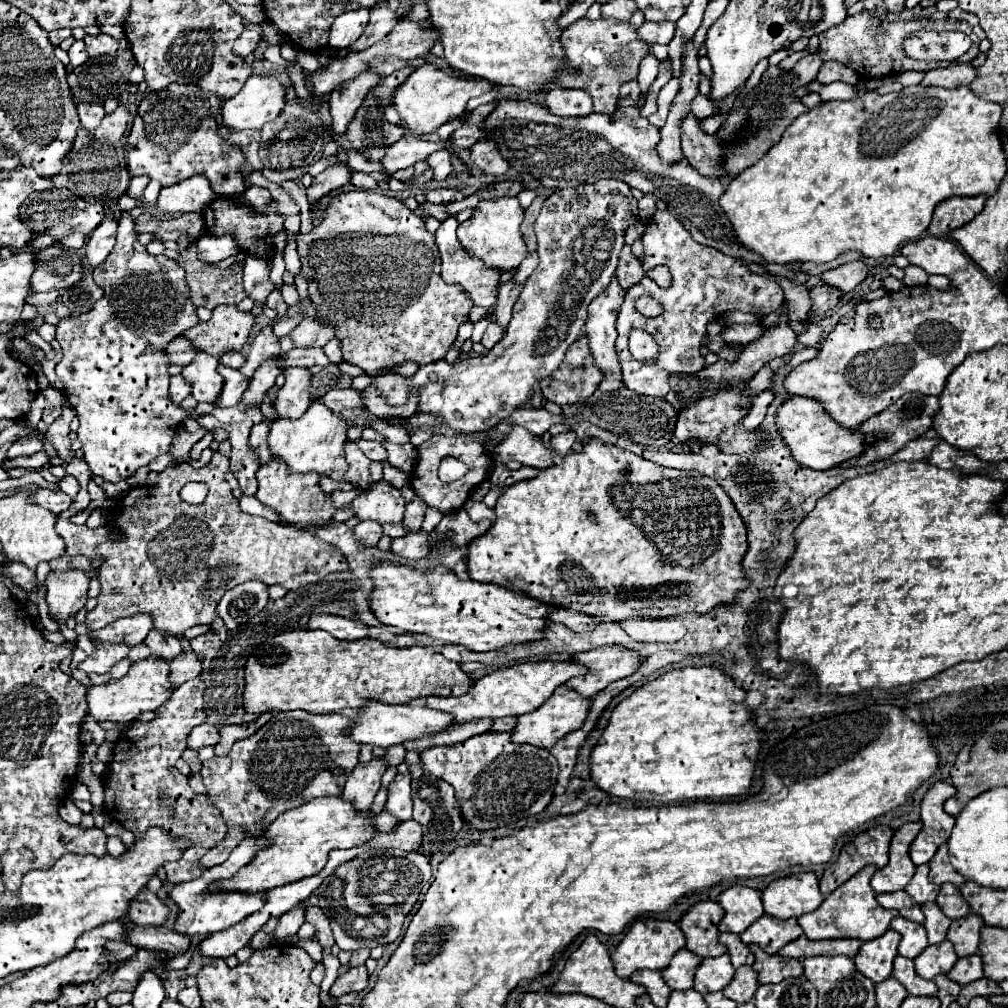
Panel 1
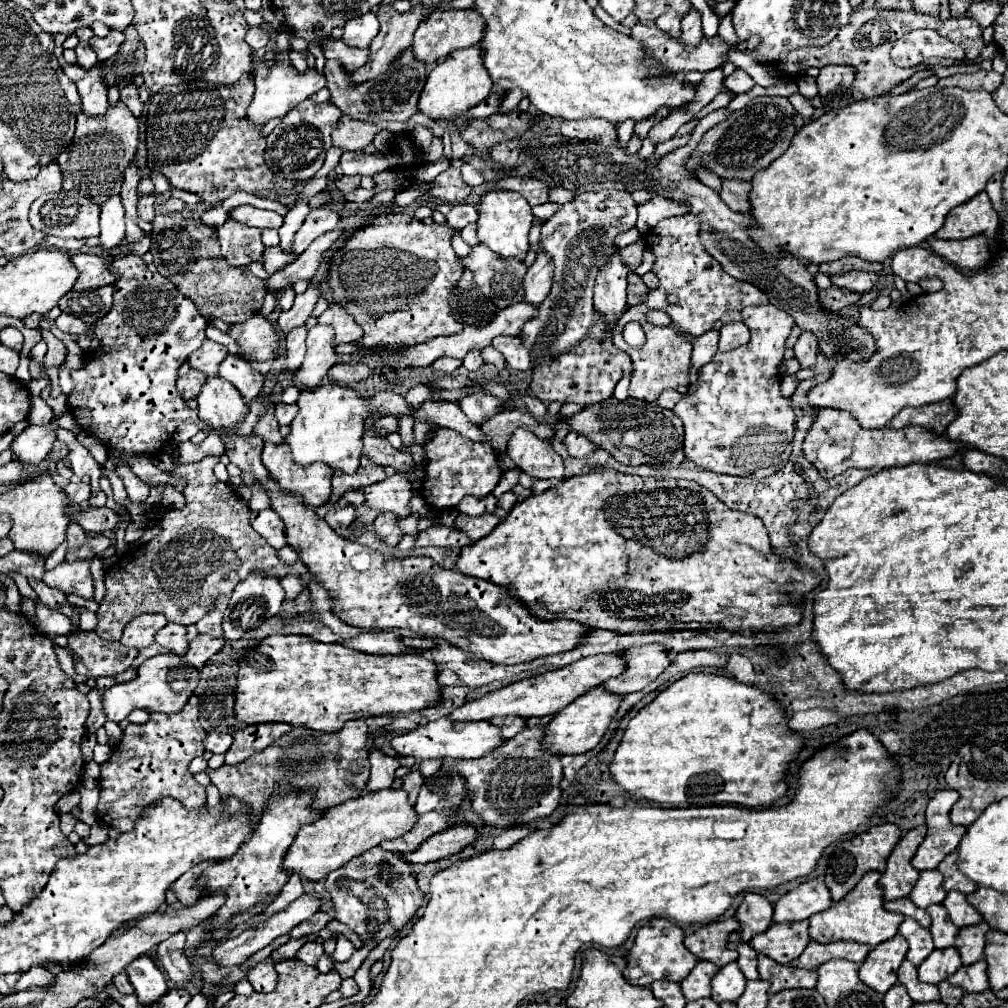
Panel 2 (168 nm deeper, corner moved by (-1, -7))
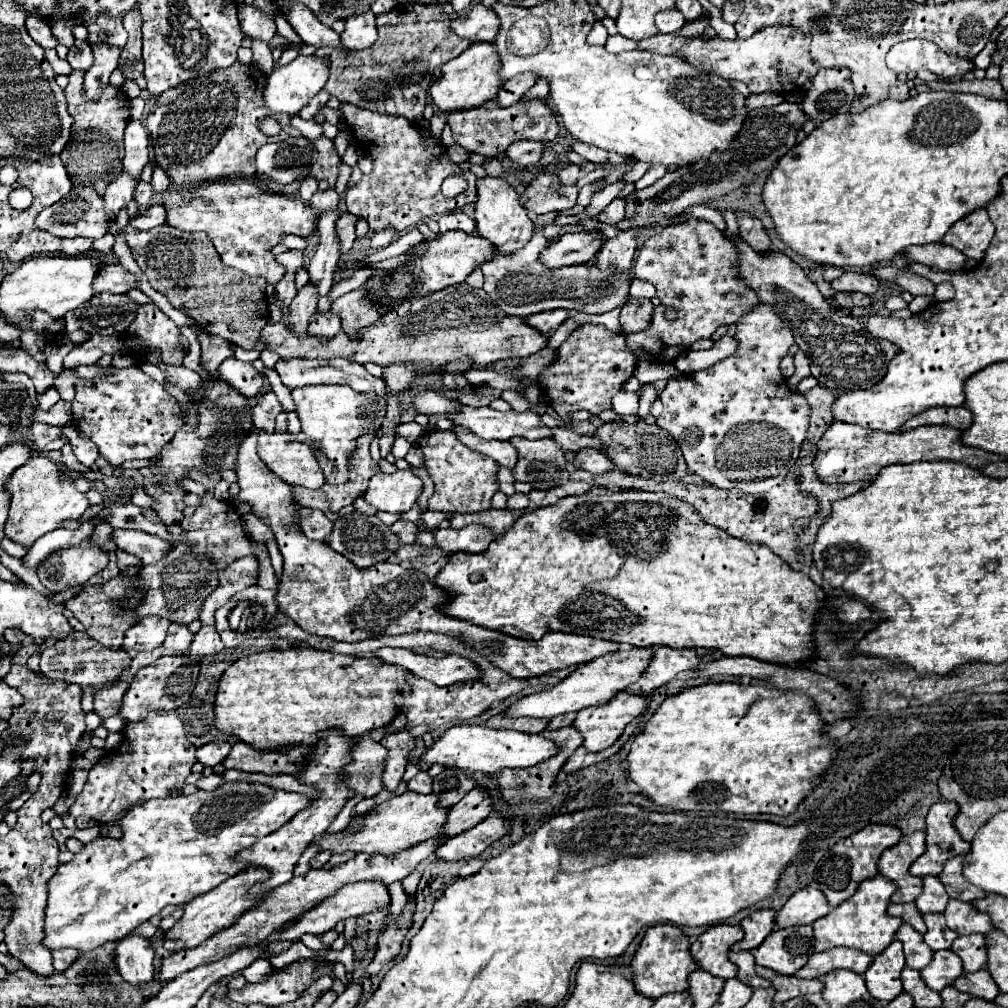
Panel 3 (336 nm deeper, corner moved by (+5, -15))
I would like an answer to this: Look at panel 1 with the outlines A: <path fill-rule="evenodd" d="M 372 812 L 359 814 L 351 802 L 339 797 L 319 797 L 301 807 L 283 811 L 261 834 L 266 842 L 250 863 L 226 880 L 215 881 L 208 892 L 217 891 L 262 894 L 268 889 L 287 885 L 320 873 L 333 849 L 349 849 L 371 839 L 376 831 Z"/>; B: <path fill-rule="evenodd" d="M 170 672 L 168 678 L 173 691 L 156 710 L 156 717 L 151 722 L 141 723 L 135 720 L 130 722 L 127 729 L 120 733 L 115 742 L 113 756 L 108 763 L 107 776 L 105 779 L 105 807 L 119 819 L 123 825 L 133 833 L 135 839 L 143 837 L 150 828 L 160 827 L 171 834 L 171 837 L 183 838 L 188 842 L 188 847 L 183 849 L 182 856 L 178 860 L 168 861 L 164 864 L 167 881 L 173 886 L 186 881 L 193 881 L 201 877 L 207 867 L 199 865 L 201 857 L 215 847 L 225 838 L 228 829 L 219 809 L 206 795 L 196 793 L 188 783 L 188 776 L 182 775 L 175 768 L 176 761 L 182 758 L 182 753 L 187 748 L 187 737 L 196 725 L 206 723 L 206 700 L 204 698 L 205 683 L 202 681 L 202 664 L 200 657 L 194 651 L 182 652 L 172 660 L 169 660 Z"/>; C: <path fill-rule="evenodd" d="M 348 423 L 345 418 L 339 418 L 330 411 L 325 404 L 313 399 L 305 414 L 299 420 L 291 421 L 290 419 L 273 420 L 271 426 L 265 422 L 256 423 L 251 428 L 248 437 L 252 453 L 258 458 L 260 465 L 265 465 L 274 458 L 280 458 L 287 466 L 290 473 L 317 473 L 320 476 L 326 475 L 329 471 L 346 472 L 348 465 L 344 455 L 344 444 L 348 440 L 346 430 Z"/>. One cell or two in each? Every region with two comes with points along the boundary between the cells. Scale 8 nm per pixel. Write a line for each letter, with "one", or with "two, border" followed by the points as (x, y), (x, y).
A: one
B: two, border (200, 676), (197, 675), (173, 688)
C: two, border (270, 426), (267, 434), (267, 448), (273, 458)

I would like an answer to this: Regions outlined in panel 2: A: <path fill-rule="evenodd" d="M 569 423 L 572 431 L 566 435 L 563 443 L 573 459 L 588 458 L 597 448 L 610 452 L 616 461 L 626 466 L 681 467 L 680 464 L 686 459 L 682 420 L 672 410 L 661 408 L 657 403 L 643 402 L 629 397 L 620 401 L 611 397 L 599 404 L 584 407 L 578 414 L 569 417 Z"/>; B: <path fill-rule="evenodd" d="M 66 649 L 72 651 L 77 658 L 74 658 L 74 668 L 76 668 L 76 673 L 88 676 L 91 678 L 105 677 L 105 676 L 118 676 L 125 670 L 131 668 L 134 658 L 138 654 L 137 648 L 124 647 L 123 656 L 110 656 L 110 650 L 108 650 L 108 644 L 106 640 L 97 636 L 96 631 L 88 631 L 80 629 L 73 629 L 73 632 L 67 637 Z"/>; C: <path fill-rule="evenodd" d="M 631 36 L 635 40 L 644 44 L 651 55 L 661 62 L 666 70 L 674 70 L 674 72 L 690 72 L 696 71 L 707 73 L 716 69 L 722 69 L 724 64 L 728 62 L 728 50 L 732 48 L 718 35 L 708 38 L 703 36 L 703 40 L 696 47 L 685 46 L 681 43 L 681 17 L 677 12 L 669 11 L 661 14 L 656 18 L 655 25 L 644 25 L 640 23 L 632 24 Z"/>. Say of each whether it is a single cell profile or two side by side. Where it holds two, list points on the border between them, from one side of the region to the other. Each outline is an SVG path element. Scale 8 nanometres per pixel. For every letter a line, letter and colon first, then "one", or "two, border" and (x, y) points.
A: two, border (572, 431), (579, 432), (597, 447)
B: one
C: two, border (655, 25), (666, 34), (679, 39)

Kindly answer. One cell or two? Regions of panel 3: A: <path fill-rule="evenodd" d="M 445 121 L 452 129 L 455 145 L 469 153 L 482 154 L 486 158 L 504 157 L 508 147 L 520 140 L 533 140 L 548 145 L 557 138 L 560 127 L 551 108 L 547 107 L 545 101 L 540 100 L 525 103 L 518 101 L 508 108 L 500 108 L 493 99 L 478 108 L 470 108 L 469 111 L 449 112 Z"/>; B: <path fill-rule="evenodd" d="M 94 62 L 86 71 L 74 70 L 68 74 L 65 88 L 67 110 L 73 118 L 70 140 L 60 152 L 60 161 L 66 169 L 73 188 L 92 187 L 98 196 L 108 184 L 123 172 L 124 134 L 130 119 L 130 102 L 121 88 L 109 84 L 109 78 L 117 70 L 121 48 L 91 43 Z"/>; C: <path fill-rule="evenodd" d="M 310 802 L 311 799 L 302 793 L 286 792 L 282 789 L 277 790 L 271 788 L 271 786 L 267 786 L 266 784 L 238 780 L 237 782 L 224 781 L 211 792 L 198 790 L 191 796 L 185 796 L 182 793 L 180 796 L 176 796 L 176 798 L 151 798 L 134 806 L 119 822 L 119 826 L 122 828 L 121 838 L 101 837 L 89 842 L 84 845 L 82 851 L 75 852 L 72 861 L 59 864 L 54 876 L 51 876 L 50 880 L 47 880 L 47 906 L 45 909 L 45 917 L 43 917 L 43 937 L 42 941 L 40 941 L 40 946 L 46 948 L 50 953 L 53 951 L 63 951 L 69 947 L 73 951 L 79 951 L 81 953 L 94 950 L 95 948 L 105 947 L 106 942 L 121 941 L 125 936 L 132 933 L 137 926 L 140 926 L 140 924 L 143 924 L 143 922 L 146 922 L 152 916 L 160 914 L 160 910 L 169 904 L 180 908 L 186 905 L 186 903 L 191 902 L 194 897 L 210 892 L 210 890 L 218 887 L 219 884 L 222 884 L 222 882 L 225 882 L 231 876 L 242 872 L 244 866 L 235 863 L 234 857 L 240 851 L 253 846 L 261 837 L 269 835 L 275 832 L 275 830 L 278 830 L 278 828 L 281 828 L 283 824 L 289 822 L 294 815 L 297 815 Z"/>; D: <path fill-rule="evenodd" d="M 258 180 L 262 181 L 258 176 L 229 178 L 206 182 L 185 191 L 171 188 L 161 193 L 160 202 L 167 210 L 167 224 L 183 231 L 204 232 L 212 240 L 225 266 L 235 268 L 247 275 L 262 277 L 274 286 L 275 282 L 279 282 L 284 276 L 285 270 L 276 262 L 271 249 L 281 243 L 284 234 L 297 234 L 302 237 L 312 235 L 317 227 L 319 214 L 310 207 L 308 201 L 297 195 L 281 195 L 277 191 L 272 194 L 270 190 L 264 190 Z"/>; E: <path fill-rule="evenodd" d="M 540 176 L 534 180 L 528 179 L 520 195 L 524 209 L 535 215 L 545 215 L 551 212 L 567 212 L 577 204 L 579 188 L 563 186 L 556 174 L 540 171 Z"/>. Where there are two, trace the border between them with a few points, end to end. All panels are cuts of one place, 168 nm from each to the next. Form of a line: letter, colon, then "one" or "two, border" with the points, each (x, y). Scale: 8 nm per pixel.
A: one
B: two, border (85, 73), (82, 78), (80, 92), (88, 99), (96, 99), (108, 83)
C: one
D: one
E: one

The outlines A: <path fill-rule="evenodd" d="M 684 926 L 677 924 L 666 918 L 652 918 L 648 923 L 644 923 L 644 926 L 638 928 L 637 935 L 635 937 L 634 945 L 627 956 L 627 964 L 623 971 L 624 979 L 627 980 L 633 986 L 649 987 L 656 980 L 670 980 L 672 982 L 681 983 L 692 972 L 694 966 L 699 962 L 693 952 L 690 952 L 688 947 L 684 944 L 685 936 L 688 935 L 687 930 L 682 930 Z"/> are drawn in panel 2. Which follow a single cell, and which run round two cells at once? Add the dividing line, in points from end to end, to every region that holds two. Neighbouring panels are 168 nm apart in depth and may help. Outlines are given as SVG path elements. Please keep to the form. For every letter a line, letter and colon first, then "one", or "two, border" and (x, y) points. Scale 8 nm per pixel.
A: one

